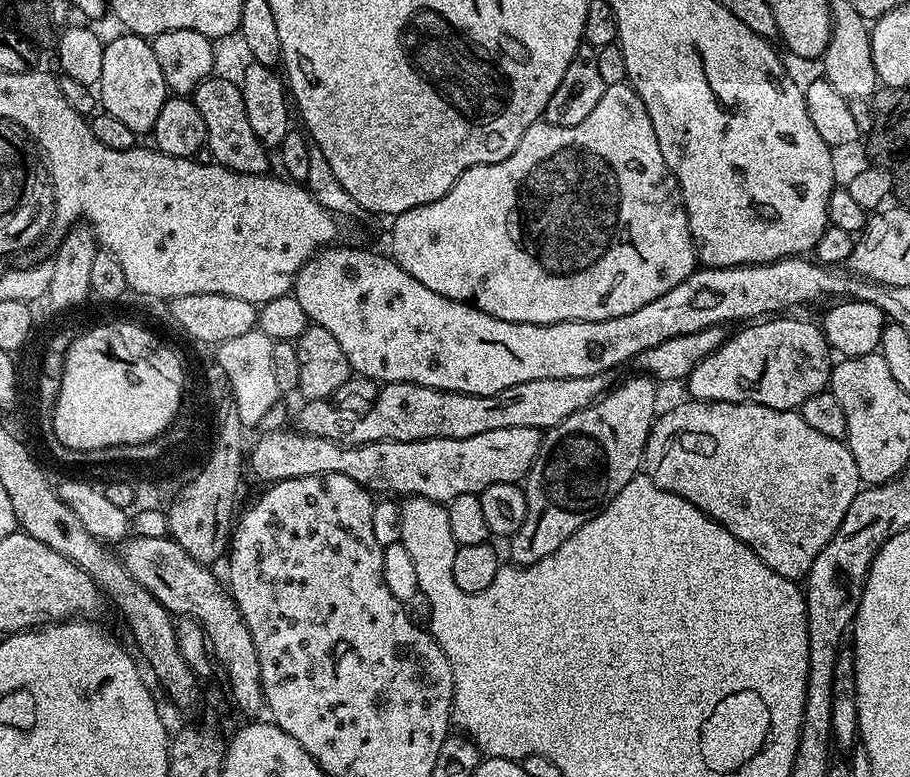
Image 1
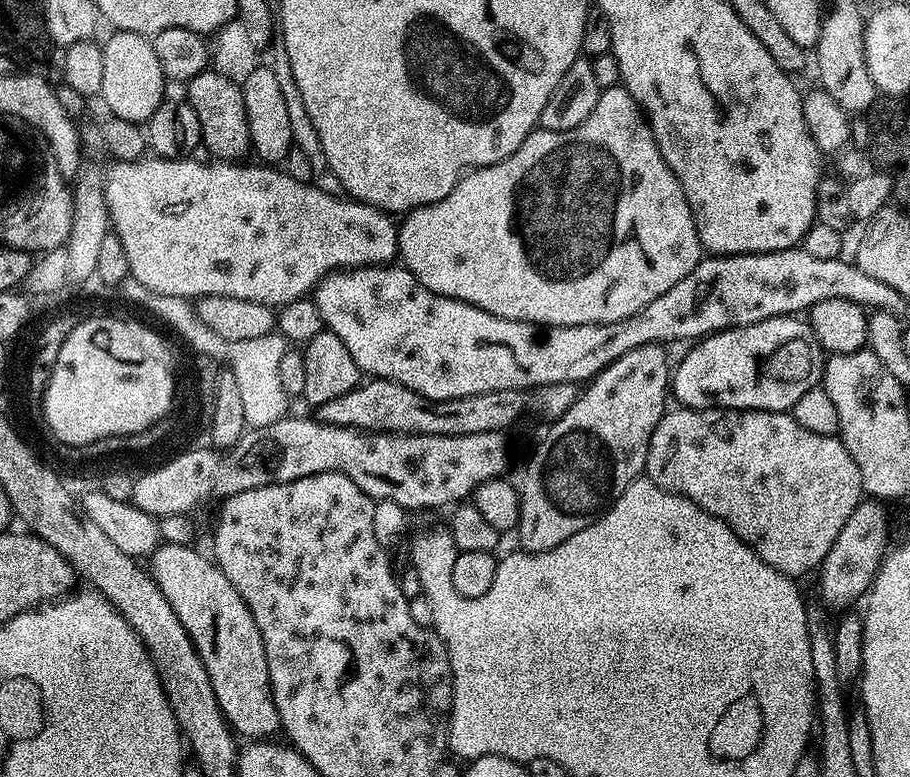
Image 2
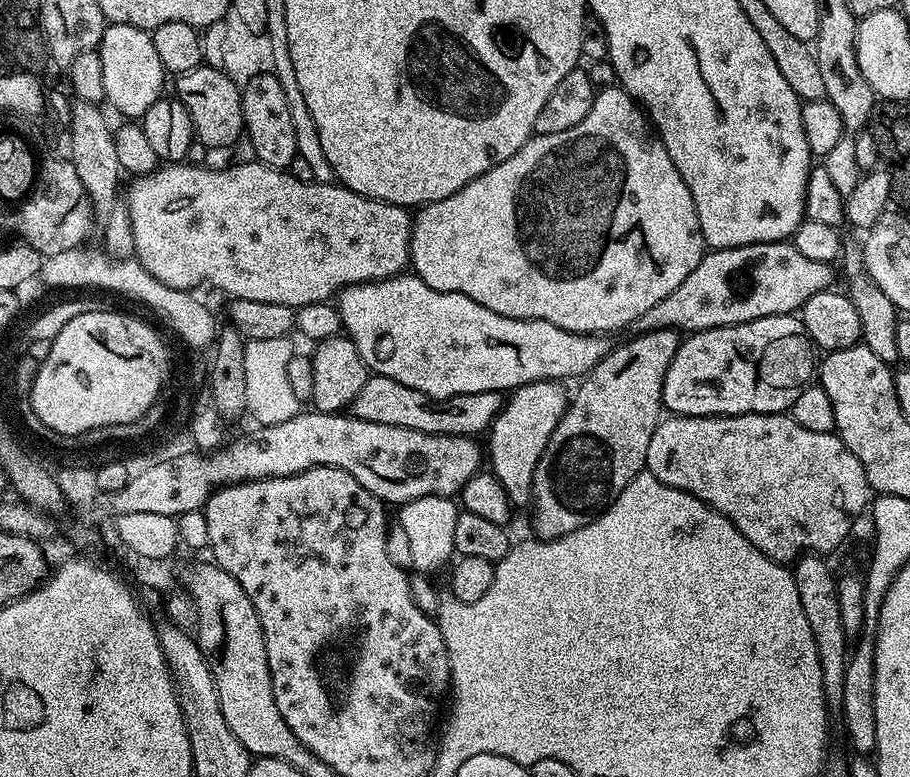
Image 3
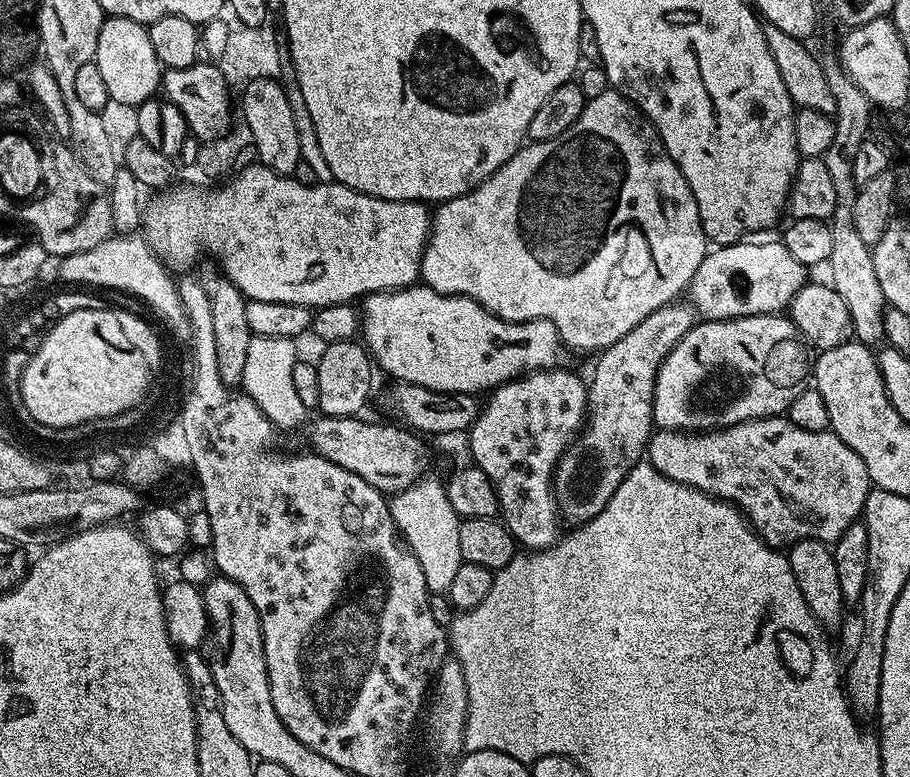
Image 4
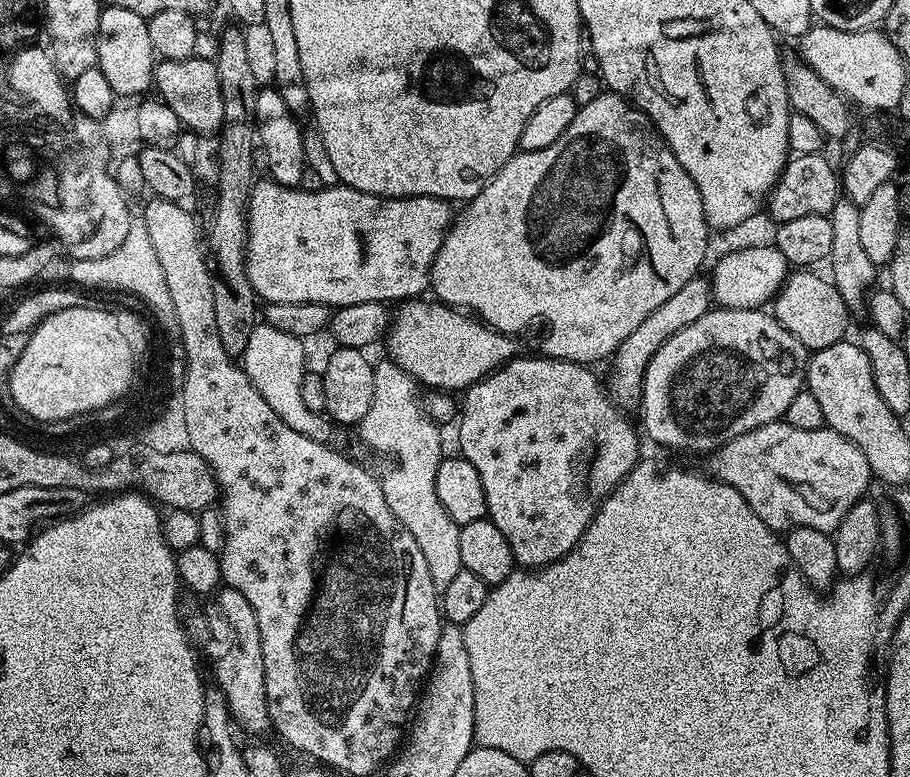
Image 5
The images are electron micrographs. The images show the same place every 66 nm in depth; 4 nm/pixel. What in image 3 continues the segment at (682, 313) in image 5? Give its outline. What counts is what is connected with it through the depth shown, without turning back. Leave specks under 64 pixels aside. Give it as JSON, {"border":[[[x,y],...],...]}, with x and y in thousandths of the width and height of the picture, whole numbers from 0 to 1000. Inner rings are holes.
{"border":[[[720,422],[713,427],[696,431],[696,434],[696,438],[690,438],[687,443],[678,441],[673,452],[666,456],[666,461],[662,461],[662,466],[657,466],[657,471],[653,471],[653,476],[648,476],[645,484],[641,485],[641,488],[634,493],[637,495],[634,497],[633,506],[631,503],[627,506],[624,525],[620,529],[620,535],[613,543],[613,548],[609,548],[609,559],[604,559],[604,569],[596,584],[596,589],[591,589],[591,600],[587,605],[585,646],[582,650],[582,658],[585,658],[585,680],[589,683],[586,685],[588,694],[608,695],[609,692],[618,692],[622,687],[626,687],[631,682],[644,677],[659,663],[665,651],[671,649],[673,645],[677,642],[677,637],[679,637],[702,607],[709,606],[710,579],[714,579],[714,564],[719,559],[721,550],[725,547],[727,539],[732,476],[736,471],[741,456],[747,448],[749,432],[748,429],[741,422]]]}

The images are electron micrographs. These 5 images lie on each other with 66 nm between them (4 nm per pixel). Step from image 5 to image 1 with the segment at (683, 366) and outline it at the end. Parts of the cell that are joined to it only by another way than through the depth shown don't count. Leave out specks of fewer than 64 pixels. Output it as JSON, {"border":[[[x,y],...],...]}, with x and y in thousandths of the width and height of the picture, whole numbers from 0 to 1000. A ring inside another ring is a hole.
{"border":[[[840,409],[823,416],[814,427],[799,434],[792,448],[785,450],[754,490],[755,508],[763,515],[780,517],[820,517],[846,523],[851,528],[875,528],[895,507],[911,498],[916,472],[910,465],[912,449],[900,421],[884,412]]]}

